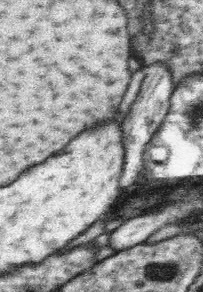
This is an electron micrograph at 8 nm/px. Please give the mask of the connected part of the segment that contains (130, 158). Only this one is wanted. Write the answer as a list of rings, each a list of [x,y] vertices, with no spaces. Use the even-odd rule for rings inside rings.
[[[166,61],[149,62],[144,66],[145,77],[135,100],[131,103],[121,127],[123,130],[123,145],[125,148],[125,163],[120,177],[121,188],[132,186],[141,175],[143,154],[154,133],[160,128],[162,121],[168,114],[174,83],[170,76],[170,69],[165,66]]]

